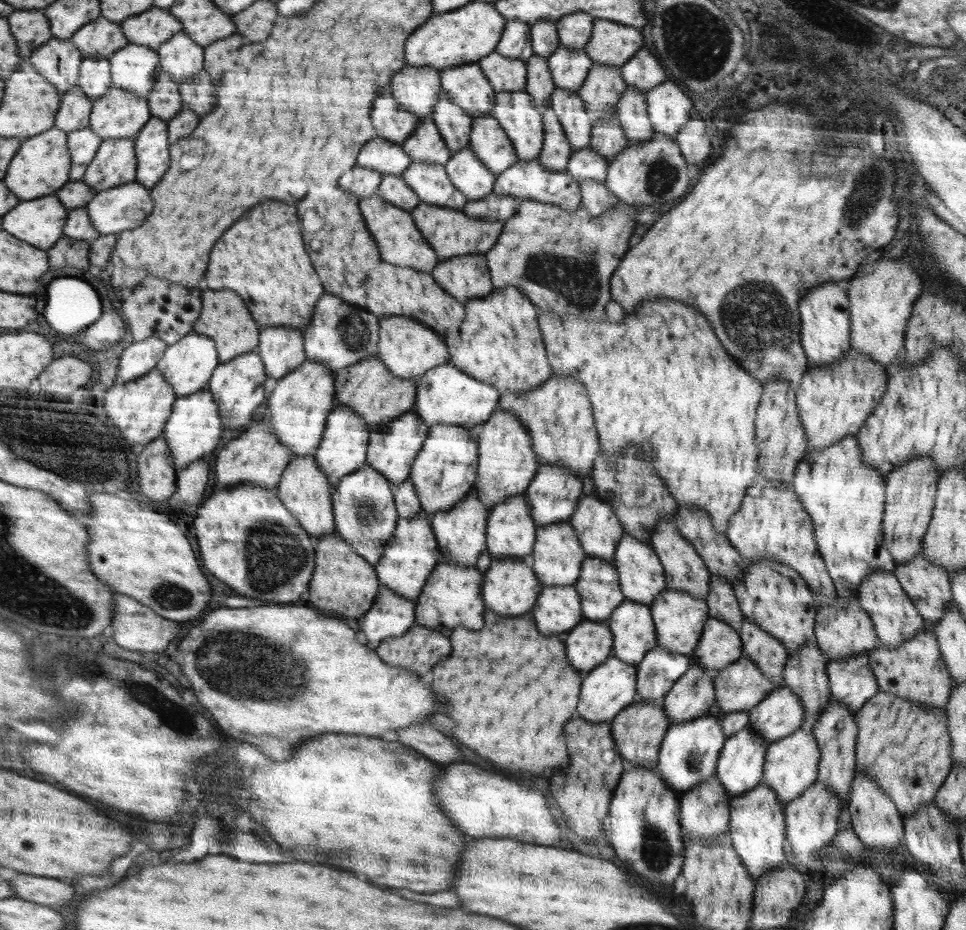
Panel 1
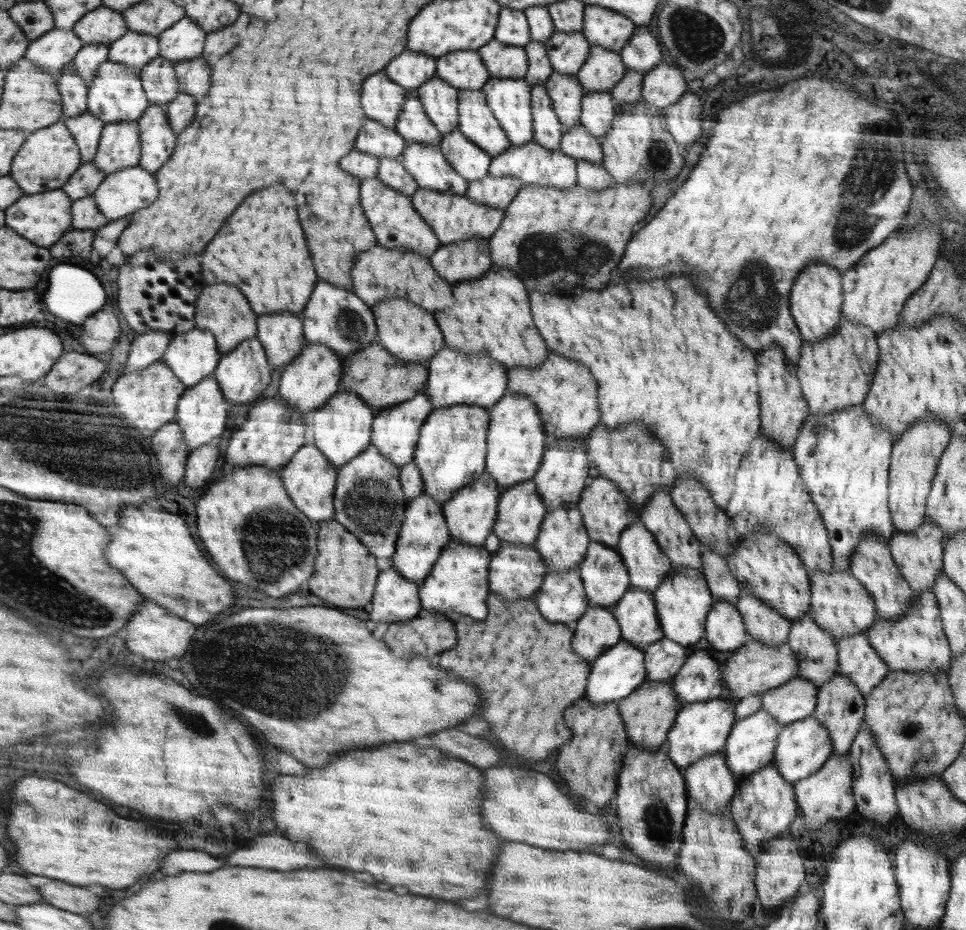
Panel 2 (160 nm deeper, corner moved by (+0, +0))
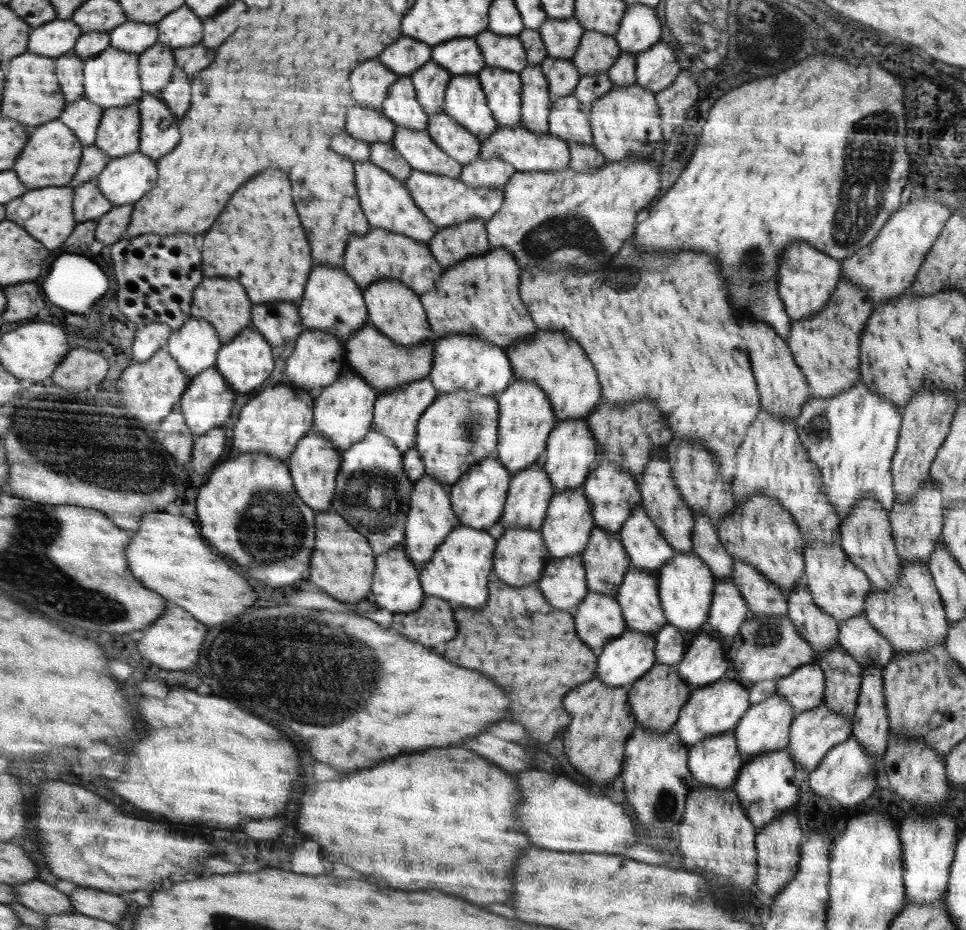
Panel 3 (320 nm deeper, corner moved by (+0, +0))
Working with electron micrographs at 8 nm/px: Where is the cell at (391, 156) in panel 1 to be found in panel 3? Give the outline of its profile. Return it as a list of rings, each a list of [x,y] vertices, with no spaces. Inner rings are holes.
[[[356,104],[352,106],[352,112],[348,112],[346,133],[368,144],[376,141],[390,143],[394,139],[396,128],[397,126],[383,114],[383,111]]]

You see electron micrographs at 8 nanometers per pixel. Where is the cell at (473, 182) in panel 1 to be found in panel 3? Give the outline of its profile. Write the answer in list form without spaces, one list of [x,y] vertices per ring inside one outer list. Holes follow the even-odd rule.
[[[446,113],[429,116],[431,124],[428,127],[427,132],[431,138],[448,156],[455,157],[457,161],[460,161],[461,165],[467,165],[474,162],[481,155],[480,147],[481,142],[473,136],[468,130],[465,130],[458,122],[448,116]]]

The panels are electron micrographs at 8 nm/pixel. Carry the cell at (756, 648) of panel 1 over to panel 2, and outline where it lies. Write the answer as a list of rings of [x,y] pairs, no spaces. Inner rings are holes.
[[[741,589],[737,610],[747,634],[769,645],[784,644],[789,639],[791,624],[778,611],[770,610],[762,600]]]

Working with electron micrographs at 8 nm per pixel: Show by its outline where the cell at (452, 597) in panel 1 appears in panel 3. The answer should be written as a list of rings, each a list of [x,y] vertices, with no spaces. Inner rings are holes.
[[[459,525],[447,536],[446,542],[435,552],[434,558],[424,563],[420,574],[423,591],[426,595],[452,602],[454,608],[482,608],[488,600],[488,576],[492,572],[492,564],[495,564],[494,548],[497,547],[496,540],[490,534],[486,534],[486,530]]]

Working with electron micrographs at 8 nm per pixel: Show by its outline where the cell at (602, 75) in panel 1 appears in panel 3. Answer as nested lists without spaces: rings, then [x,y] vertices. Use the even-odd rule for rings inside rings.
[[[586,30],[572,60],[580,76],[607,73],[622,49],[612,35]]]

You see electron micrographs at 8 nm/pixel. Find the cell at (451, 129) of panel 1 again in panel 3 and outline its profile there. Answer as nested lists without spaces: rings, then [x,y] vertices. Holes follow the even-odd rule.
[[[432,60],[414,75],[409,76],[414,82],[420,104],[426,109],[428,116],[444,114],[443,105],[446,98],[446,88],[451,80],[451,74]]]

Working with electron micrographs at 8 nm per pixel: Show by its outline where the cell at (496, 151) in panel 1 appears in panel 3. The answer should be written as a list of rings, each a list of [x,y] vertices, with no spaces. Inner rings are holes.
[[[456,76],[448,88],[448,112],[455,122],[476,136],[480,142],[499,130],[478,76]]]

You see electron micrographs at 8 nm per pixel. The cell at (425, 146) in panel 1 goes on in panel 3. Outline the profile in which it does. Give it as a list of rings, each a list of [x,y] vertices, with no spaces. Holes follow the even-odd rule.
[[[399,76],[390,86],[382,111],[400,128],[426,132],[431,124],[426,109],[418,100],[414,82],[409,76]]]

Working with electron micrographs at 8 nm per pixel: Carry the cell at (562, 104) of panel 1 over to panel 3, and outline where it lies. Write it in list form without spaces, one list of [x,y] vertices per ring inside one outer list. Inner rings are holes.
[[[548,56],[541,64],[541,70],[548,82],[550,99],[572,96],[581,76],[572,61],[554,60]]]

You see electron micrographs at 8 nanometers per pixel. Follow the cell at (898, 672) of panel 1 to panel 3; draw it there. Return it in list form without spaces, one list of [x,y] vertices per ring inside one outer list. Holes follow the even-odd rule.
[[[924,562],[901,563],[900,580],[887,591],[874,589],[867,594],[866,620],[892,644],[894,652],[912,652],[944,645],[949,622],[934,580]]]

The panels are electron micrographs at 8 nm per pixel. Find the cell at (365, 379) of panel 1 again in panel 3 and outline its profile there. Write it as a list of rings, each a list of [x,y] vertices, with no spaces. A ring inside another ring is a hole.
[[[368,322],[364,323],[363,328],[356,331],[350,339],[345,340],[351,372],[367,381],[372,388],[376,388],[376,392],[388,392],[415,382],[415,380],[428,378],[434,366],[435,347],[433,343],[403,347],[384,335]]]

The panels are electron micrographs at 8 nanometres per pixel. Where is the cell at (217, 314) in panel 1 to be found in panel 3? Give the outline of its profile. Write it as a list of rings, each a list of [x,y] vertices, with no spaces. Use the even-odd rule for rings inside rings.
[[[207,277],[194,290],[194,309],[191,311],[191,316],[211,323],[219,331],[220,340],[228,344],[240,332],[253,326],[250,306],[252,302],[248,300],[244,288],[236,280],[232,278],[226,280],[226,277]]]

